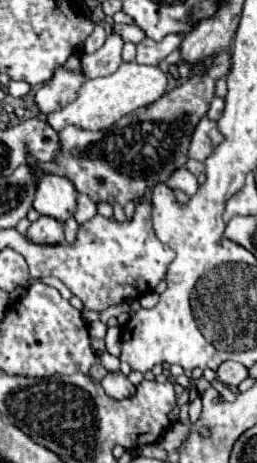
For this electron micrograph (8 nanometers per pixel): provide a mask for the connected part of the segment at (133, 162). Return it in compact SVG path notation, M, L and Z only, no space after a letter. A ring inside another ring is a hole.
M217 54L215 66L211 66L207 74L193 76L185 84L159 98L159 102L143 106L143 110L135 110L135 114L121 118L115 122L115 126L111 126L111 130L89 132L67 126L67 130L59 132L63 142L59 162L41 164L43 170L69 178L77 192L95 198L95 202L107 200L111 204L121 202L123 206L127 200L137 202L139 198L147 196L155 184L163 184L173 170L185 166L191 130L207 112L207 102L215 94L215 80L227 74L229 66L231 54Z

